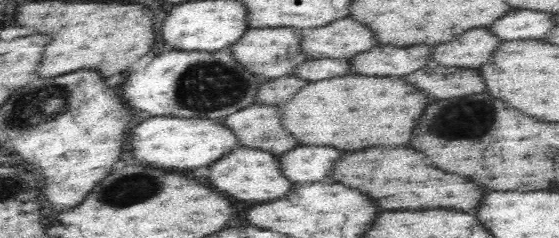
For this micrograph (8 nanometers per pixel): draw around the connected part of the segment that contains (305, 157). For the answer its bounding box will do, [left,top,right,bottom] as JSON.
[276,146,340,186]

